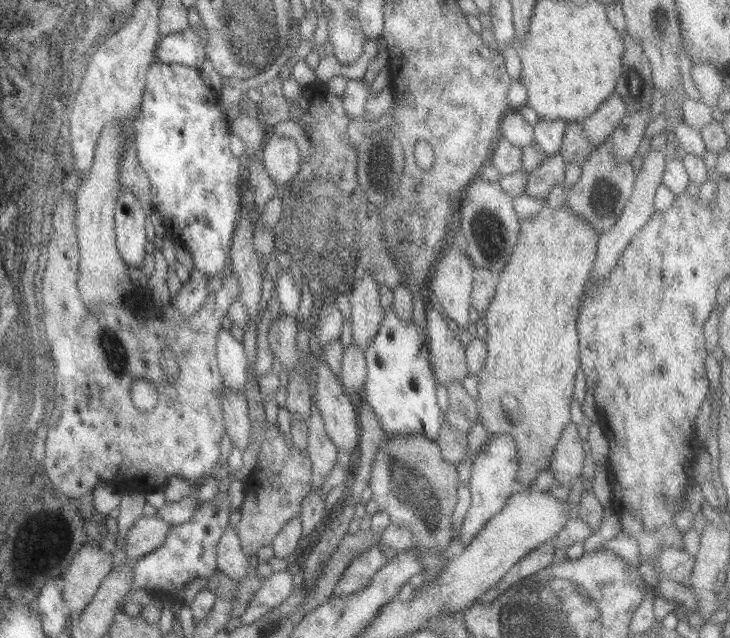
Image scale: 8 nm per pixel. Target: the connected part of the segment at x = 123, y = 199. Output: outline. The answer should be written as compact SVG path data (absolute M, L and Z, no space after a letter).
M123 189L117 193L113 216L114 243L121 255L121 262L125 263L125 268L131 266L132 269L141 270L147 241L144 231L144 222L147 218L131 191Z

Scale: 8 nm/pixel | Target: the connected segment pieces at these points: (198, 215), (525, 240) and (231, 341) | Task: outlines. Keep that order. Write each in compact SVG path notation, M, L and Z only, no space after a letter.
M155 61L149 65L145 73L145 86L141 101L141 110L135 122L132 122L132 134L135 137L135 154L139 166L143 169L147 180L149 181L149 190L151 194L151 203L153 212L157 212L163 218L163 224L173 230L177 230L178 243L191 254L193 269L203 273L207 280L213 276L221 276L220 272L227 260L229 247L236 224L237 216L240 212L240 179L243 173L244 163L241 157L235 157L229 150L229 123L225 122L225 118L219 112L218 92L211 87L203 84L202 77L199 76L198 69L181 66L180 64L161 64Z
M541 203L541 209L531 217L531 219L519 219L519 229L517 229L517 243L515 248L511 250L509 259L506 260L501 272L498 273L497 282L494 288L494 296L487 305L482 318L485 319L485 362L481 370L475 375L476 380L476 407L479 421L486 430L486 437L490 440L492 436L507 435L511 436L516 447L516 482L521 485L533 487L533 479L541 472L545 471L550 462L552 451L554 450L557 440L560 438L563 428L570 423L569 419L569 403L571 402L573 390L573 377L579 370L578 368L578 336L576 333L576 316L579 308L583 292L588 284L589 273L591 273L591 266L595 258L597 233L593 231L593 227L587 221L581 219L571 213L567 209L567 205L563 204L555 210L549 209L546 203Z
M229 329L218 330L215 345L216 365L223 386L233 392L243 391L248 366L243 345L231 336Z

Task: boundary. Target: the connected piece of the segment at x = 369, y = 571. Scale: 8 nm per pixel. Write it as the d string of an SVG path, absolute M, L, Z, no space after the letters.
M377 547L363 550L345 566L333 586L332 596L345 597L360 592L367 586L371 577L385 564L386 560L385 554Z

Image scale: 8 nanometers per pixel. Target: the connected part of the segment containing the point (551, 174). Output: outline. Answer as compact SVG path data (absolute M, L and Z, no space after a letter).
M558 152L554 155L546 156L539 165L527 173L525 194L533 198L545 200L553 186L563 184L565 165Z

